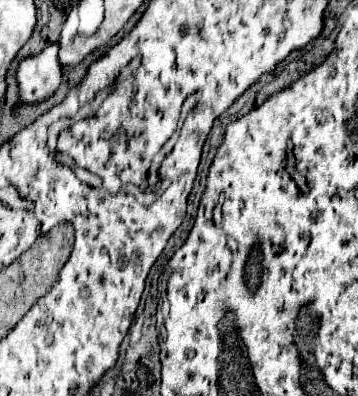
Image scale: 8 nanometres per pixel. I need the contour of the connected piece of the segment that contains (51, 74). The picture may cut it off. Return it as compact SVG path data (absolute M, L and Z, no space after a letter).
M59 44L47 46L41 54L29 56L19 62L17 82L19 82L19 98L25 104L41 102L55 94L61 84L63 68L57 58Z

